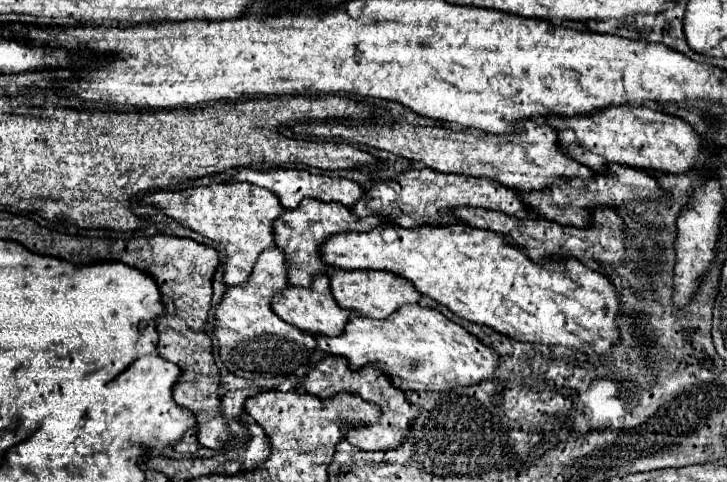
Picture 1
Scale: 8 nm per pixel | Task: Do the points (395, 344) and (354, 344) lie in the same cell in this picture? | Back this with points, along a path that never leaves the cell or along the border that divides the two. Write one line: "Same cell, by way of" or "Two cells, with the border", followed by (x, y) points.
Same cell, by way of (374, 346)

